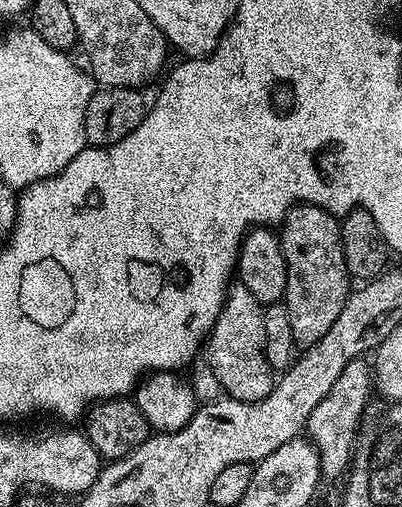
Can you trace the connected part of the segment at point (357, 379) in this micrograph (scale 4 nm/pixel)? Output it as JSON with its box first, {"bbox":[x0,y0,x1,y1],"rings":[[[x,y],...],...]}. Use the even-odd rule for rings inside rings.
{"bbox":[305,359,373,480],"rings":[[[351,359],[349,365],[341,369],[337,381],[333,381],[333,389],[325,393],[325,401],[313,409],[305,431],[319,451],[319,470],[324,480],[335,479],[348,470],[359,434],[359,424],[363,422],[363,416],[369,407],[367,398],[371,391],[373,395],[373,371],[368,360]]]}

